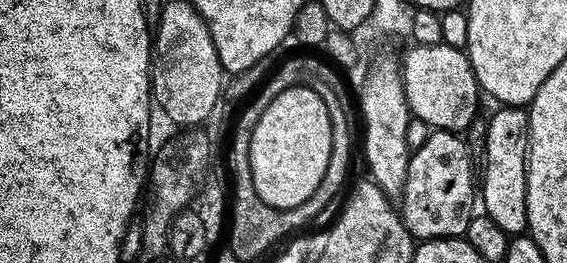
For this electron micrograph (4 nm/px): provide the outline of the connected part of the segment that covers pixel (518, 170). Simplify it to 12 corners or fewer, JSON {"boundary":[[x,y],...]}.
{"boundary":[[502,105],[485,130],[483,212],[526,233],[529,115]]}

